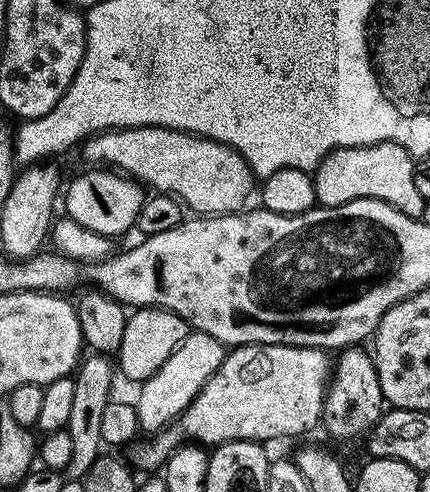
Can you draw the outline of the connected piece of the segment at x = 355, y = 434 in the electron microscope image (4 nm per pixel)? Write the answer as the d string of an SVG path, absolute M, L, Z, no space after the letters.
M345 349L340 352L341 360L336 360L335 370L331 375L331 386L325 394L322 424L326 431L339 441L353 441L366 438L371 428L382 420L385 402L377 376L377 366L368 354L357 351L361 349Z

